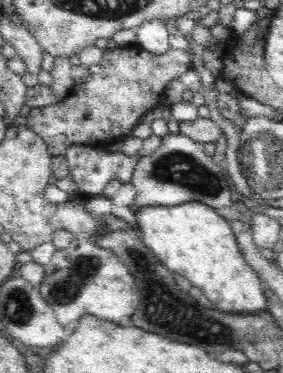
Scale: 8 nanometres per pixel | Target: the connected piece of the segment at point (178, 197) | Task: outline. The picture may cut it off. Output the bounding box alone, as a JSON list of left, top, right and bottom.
[131,133,230,209]

